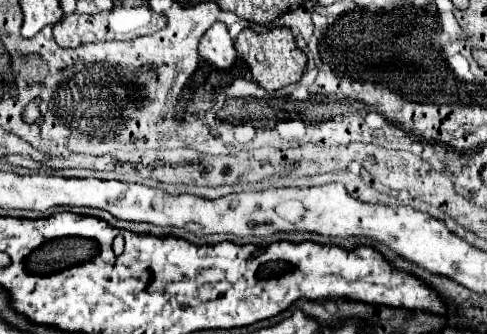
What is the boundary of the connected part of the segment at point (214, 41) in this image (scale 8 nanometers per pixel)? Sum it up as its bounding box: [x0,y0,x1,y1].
[200,22,236,70]

